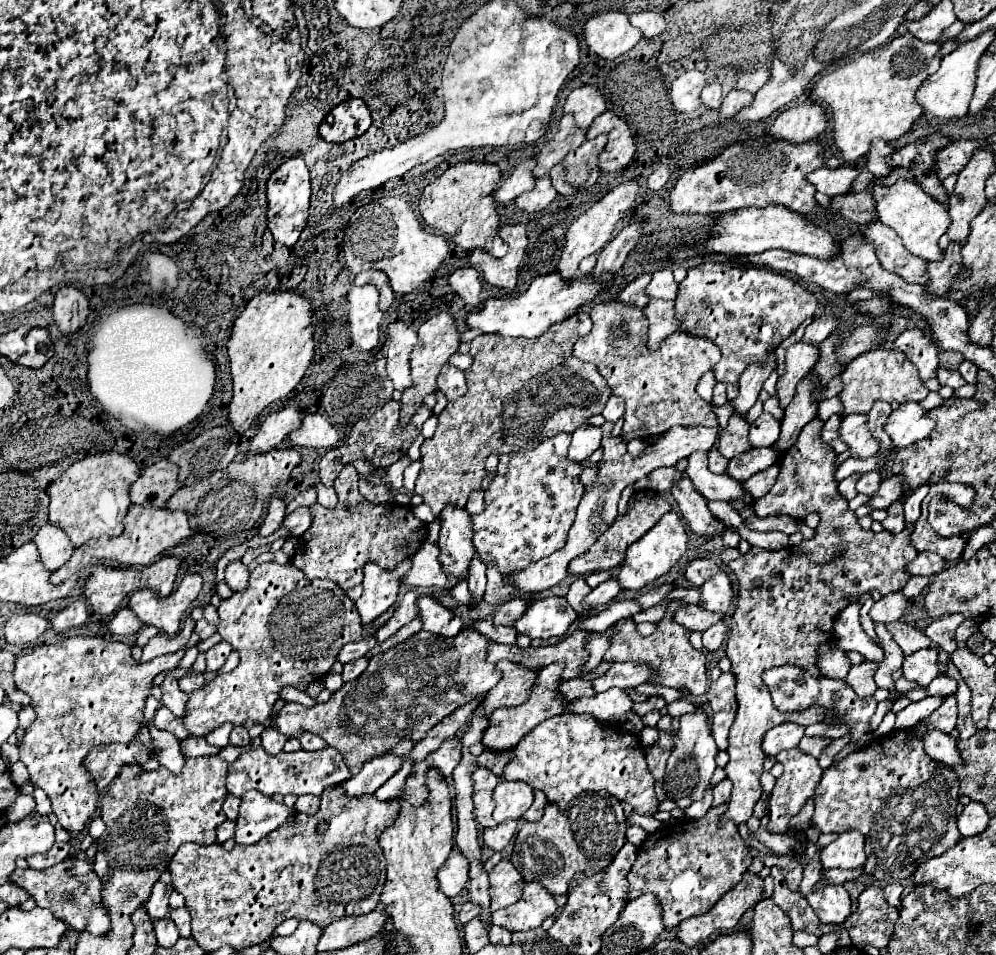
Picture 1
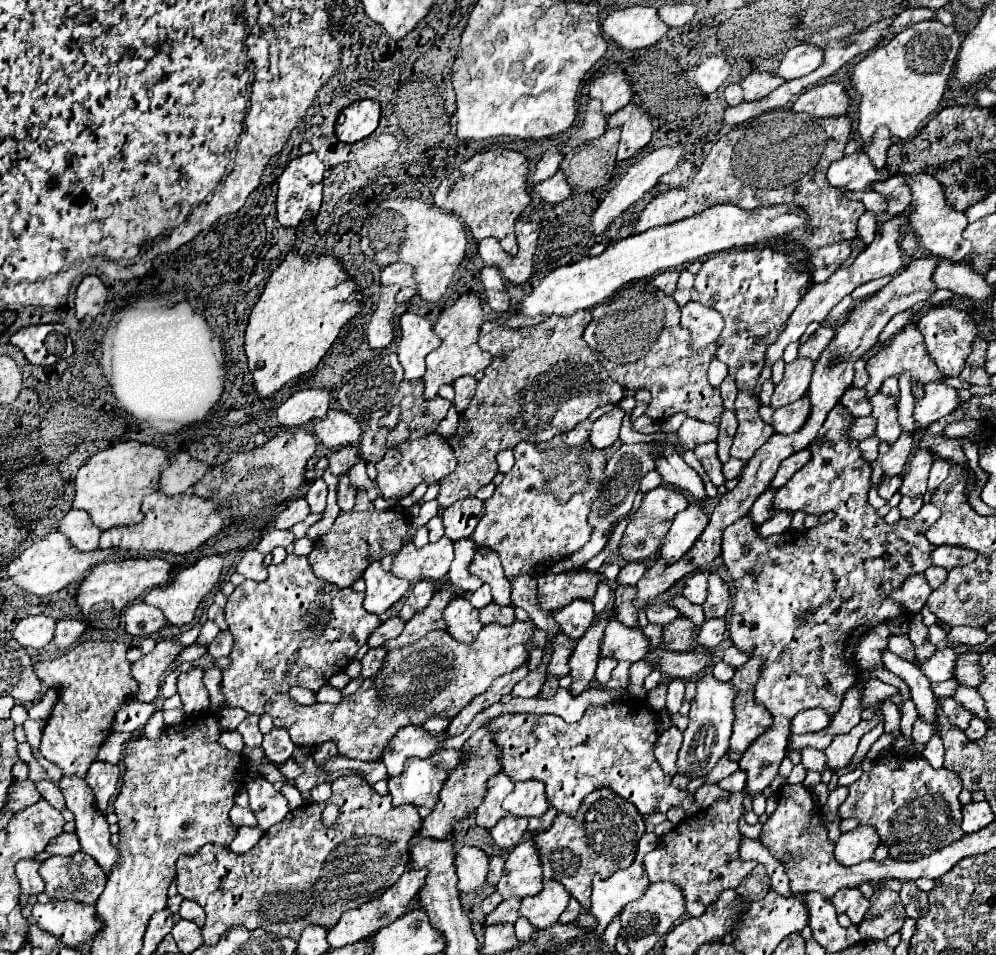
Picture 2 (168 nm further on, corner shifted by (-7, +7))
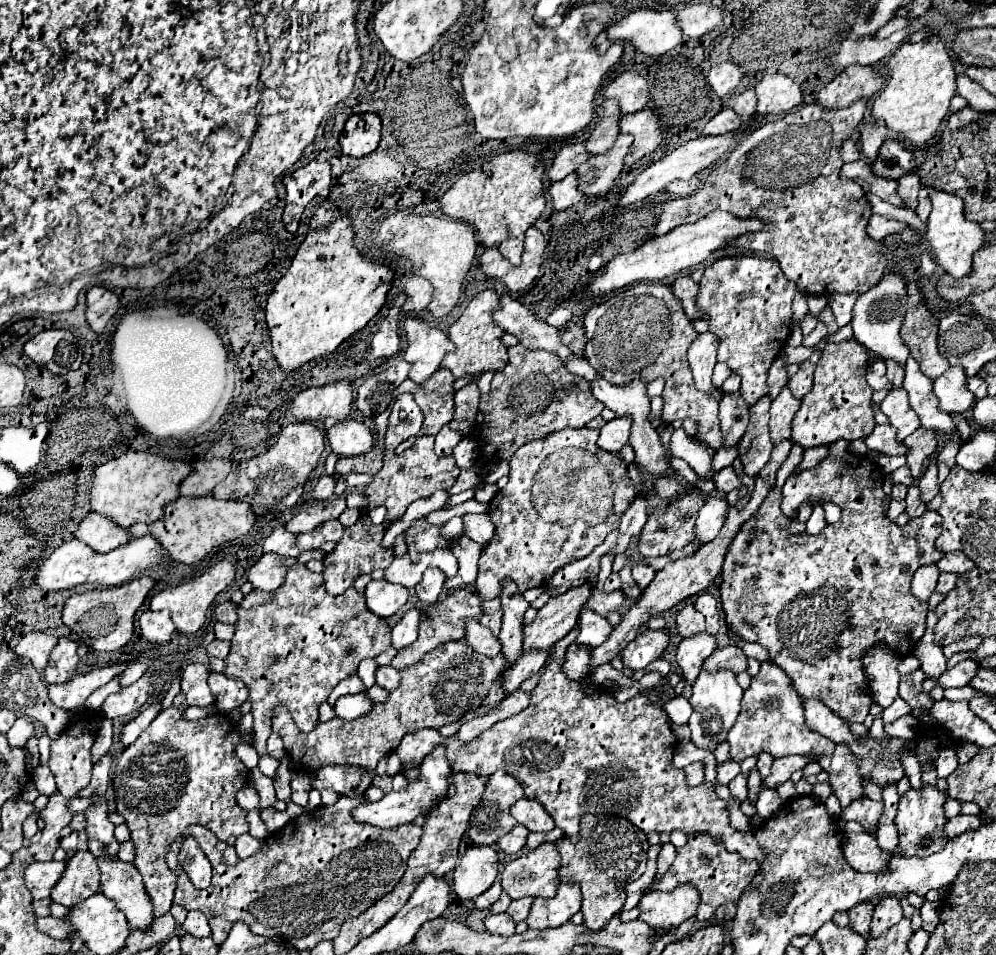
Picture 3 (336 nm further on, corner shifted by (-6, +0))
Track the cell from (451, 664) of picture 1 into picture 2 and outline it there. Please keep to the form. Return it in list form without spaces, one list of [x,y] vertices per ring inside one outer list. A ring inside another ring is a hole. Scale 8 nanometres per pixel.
[[[514,621],[512,627],[502,627],[498,623],[490,623],[490,625],[484,625],[484,629],[474,639],[474,643],[468,643],[468,645],[456,641],[446,631],[438,629],[430,635],[426,635],[422,641],[422,643],[432,643],[430,647],[420,645],[420,649],[410,651],[410,653],[406,649],[390,649],[384,657],[382,667],[376,671],[376,675],[364,679],[364,683],[360,685],[360,689],[356,693],[342,697],[342,701],[336,705],[330,705],[330,703],[328,705],[320,705],[320,703],[298,705],[296,701],[292,701],[288,697],[288,693],[278,693],[266,701],[264,711],[274,719],[276,727],[284,727],[290,731],[292,741],[296,745],[312,747],[312,745],[320,745],[324,741],[336,741],[338,751],[342,755],[348,755],[348,757],[360,759],[360,761],[376,761],[376,759],[380,759],[380,751],[384,749],[388,739],[392,739],[392,735],[400,727],[406,727],[408,723],[422,725],[430,717],[454,719],[476,695],[484,693],[496,677],[510,673],[510,671],[518,669],[520,665],[524,665],[528,659],[528,651],[524,647],[524,643],[530,639],[534,629],[536,629],[534,623],[522,623],[522,621]]]

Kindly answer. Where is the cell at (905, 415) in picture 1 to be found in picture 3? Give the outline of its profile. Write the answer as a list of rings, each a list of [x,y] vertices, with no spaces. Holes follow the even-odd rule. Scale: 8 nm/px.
[[[951,366],[935,380],[935,396],[945,412],[967,412],[975,404],[975,396],[967,388],[967,374],[963,366]]]

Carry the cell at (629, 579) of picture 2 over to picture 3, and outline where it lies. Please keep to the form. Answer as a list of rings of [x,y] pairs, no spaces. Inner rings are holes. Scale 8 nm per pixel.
[[[637,564],[635,568],[633,568],[633,580],[639,584],[639,588],[641,590],[645,590],[649,584],[651,584],[651,580],[655,578],[655,570],[651,568],[651,566],[647,566],[647,564]]]

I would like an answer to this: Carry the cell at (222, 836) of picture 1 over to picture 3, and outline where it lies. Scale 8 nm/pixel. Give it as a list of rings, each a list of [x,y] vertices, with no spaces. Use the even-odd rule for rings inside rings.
[[[253,810],[253,812],[249,812],[249,816],[247,816],[247,820],[249,820],[249,826],[251,826],[251,830],[249,830],[249,834],[251,834],[253,838],[257,838],[257,840],[265,840],[265,838],[269,836],[269,830],[267,830],[267,826],[263,824],[263,820],[259,818],[259,814],[257,814],[257,810]]]

